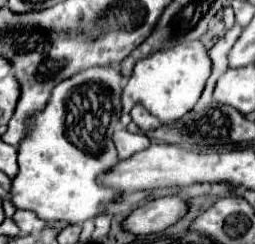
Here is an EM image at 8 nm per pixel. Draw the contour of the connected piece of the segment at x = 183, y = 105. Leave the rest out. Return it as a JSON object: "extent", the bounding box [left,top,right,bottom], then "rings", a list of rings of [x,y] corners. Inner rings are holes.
{"extent":[122,39,212,123],"rings":[[[200,39],[192,43],[178,43],[168,51],[158,51],[136,63],[134,73],[122,93],[122,111],[128,113],[136,103],[142,103],[162,123],[176,121],[194,109],[204,91],[206,79],[210,77],[210,71],[212,61]]]}

